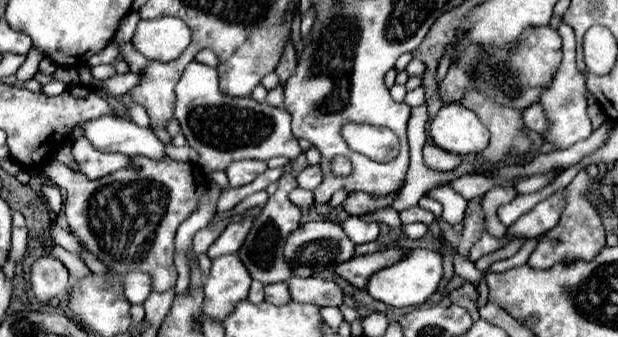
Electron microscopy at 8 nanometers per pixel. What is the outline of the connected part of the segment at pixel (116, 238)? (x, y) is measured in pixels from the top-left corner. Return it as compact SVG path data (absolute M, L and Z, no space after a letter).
M135 156L131 168L123 168L99 180L89 180L73 172L59 160L49 160L43 166L47 178L65 186L65 216L69 230L79 242L99 258L111 274L147 272L153 280L153 292L167 292L175 286L177 270L173 264L173 238L177 226L199 206L205 194L195 176L195 166L171 158L151 160Z

